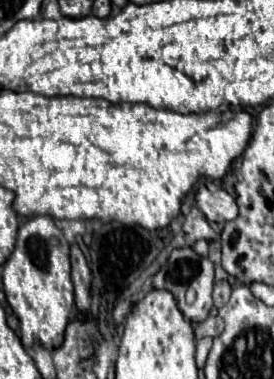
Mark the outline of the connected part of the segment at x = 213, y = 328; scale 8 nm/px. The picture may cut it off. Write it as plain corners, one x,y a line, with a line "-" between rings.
209,316
205,322
193,324
193,328
195,328
195,336
197,336
197,338
203,338
203,336
215,338
215,336
219,336
221,330
223,330
223,320
221,320
219,316

